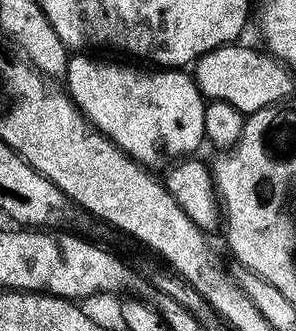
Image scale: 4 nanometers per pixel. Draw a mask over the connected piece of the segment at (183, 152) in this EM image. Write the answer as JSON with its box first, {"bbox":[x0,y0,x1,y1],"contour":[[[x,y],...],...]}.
{"bbox":[65,53,205,161],"contour":[[[83,53],[68,58],[65,76],[66,90],[76,107],[83,112],[96,131],[102,131],[107,138],[128,155],[139,161],[147,159],[169,159],[191,157],[198,147],[205,143],[205,100],[199,92],[194,78],[183,69],[147,69],[138,71],[135,67],[110,67],[107,63],[94,63]]]}

